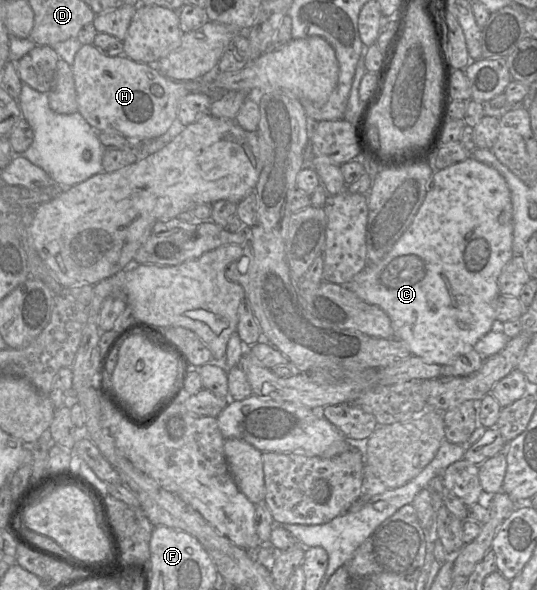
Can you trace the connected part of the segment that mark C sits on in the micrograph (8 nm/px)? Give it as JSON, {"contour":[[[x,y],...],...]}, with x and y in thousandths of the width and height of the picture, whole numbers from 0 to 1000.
{"contour":[[[873,266],[832,285],[808,290],[786,347],[764,383],[736,412],[732,420],[702,447],[683,446],[678,456],[641,485],[682,514],[704,519],[724,536],[734,559],[734,571],[752,578],[760,585],[767,602],[786,607],[795,615],[816,617],[819,620],[834,619],[855,602],[879,593],[892,575],[911,561],[935,561],[939,546],[924,542],[922,527],[926,507],[933,498],[927,469],[940,449],[957,434],[953,410],[953,341],[952,327],[939,300],[918,283]]]}

